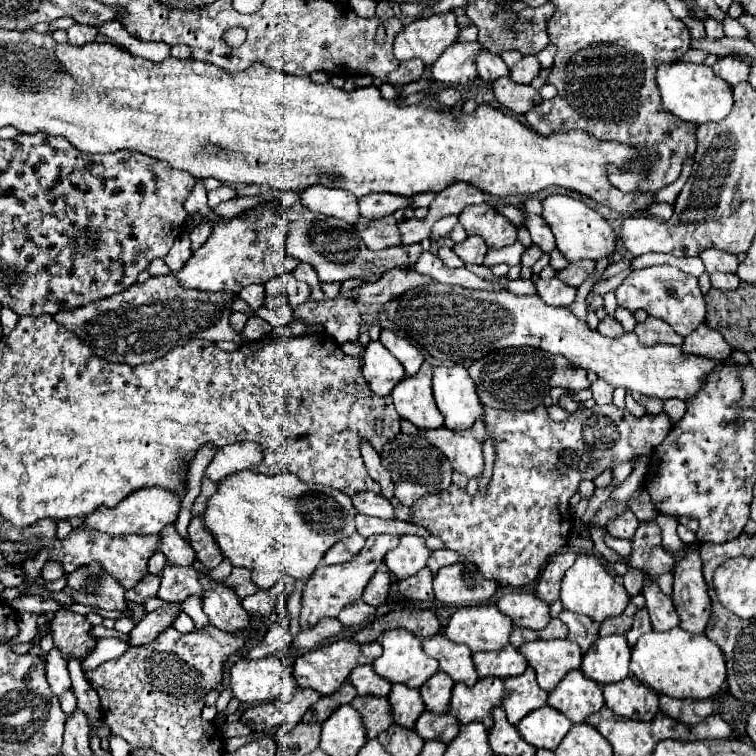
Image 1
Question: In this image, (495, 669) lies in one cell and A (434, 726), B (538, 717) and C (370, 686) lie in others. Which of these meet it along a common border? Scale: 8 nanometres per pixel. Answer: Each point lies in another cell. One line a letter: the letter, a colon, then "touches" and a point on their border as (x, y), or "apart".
A: apart
B: apart
C: apart

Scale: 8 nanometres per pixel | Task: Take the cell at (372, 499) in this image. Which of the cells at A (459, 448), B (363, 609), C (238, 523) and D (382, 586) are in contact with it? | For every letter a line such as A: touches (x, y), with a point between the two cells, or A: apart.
A: apart
B: apart
C: touches (352, 503)
D: apart

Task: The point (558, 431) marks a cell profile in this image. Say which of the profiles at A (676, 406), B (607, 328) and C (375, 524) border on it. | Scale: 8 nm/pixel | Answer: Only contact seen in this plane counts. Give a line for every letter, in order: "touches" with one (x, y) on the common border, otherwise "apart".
A: touches (668, 414)
B: apart
C: touches (422, 527)

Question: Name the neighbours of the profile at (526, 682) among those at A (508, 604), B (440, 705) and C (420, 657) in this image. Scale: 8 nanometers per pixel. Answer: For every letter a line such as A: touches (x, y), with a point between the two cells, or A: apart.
A: apart
B: apart
C: apart

